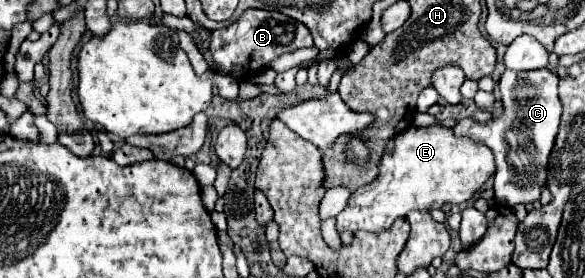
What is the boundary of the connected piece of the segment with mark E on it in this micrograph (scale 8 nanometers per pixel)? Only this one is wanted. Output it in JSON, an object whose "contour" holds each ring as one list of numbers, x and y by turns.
{"contour":[[422,127,422,129,406,129,398,135,394,135,396,147,392,153,384,153,378,165,378,177,358,187,350,199,346,209,336,217,338,231,382,231,388,229,396,217,406,217,410,211,422,211,422,209,440,209,444,203,460,205,468,199,472,199,480,187,488,181,490,175,496,173,494,153,468,137,456,137,454,131,444,127]]}

